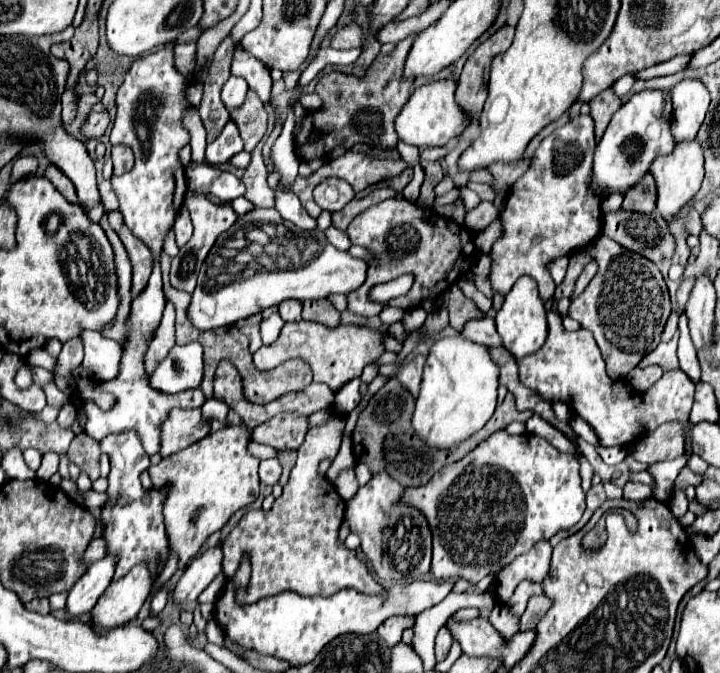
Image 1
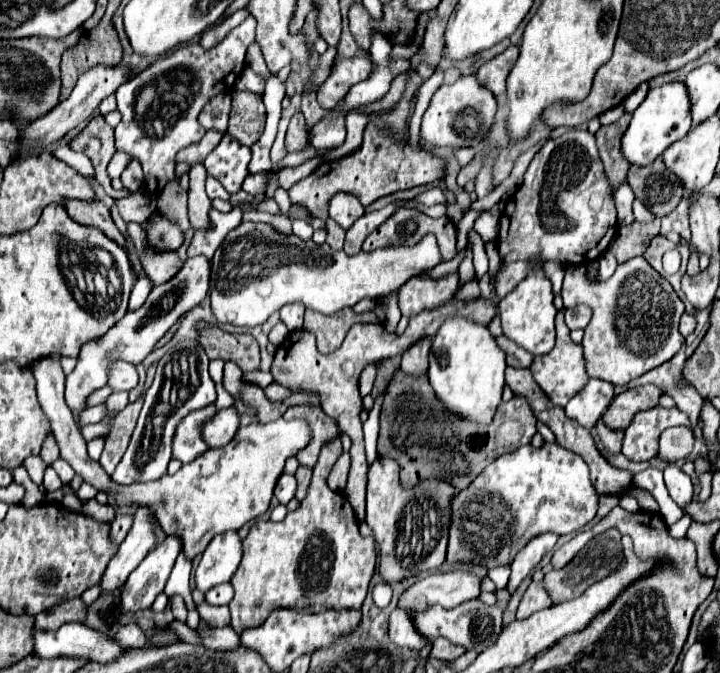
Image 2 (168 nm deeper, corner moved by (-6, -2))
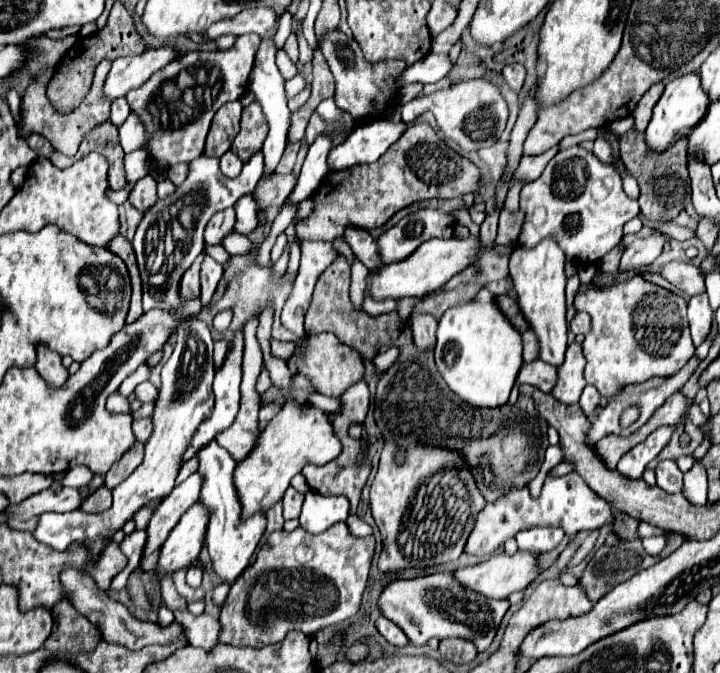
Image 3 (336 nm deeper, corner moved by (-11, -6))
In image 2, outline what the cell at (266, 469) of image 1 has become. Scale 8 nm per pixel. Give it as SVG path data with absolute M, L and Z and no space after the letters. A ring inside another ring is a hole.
M282 475L276 483L276 489L274 489L274 495L276 499L282 503L282 505L288 505L290 499L294 499L294 493L296 493L296 477L294 475Z

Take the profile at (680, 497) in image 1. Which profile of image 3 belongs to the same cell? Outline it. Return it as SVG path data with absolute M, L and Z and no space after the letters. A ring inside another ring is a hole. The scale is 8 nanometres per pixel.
M661 461L655 469L657 487L665 489L667 493L681 493L683 491L683 473L675 461Z

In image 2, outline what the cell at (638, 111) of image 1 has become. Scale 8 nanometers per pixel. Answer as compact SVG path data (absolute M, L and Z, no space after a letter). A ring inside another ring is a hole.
M682 81L666 83L648 91L642 105L634 111L630 127L622 137L622 153L626 161L636 165L650 165L658 155L662 155L674 141L682 139L692 127L690 117L690 97Z

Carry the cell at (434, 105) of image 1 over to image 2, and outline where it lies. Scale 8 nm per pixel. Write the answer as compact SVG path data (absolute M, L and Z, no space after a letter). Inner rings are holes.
M460 77L452 85L444 83L434 93L430 107L424 113L420 135L424 137L424 141L436 147L472 147L472 145L476 147L482 143L488 129L492 127L494 113L496 113L494 95L486 87L482 87L474 77Z

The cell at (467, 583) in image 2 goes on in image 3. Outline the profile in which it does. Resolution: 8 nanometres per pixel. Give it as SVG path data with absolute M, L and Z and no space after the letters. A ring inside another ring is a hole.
M517 551L513 557L509 557L505 553L499 553L499 555L493 555L489 561L483 561L479 565L463 567L463 569L455 571L455 579L465 589L475 591L479 595L485 595L485 597L491 597L491 599L507 599L511 593L523 591L531 581L535 581L535 577L537 577L535 559L537 559L537 555L523 553L523 551Z

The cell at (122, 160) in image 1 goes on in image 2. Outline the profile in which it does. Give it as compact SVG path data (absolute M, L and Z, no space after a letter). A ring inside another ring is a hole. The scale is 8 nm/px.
M132 159L132 163L126 167L126 171L122 173L122 185L124 189L128 189L130 193L136 193L142 189L142 169L140 163L136 159Z

